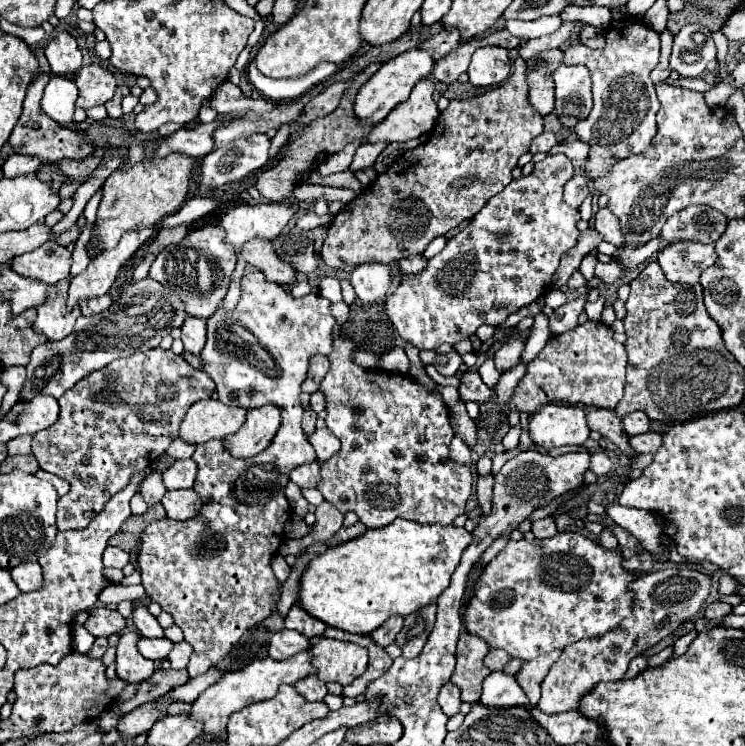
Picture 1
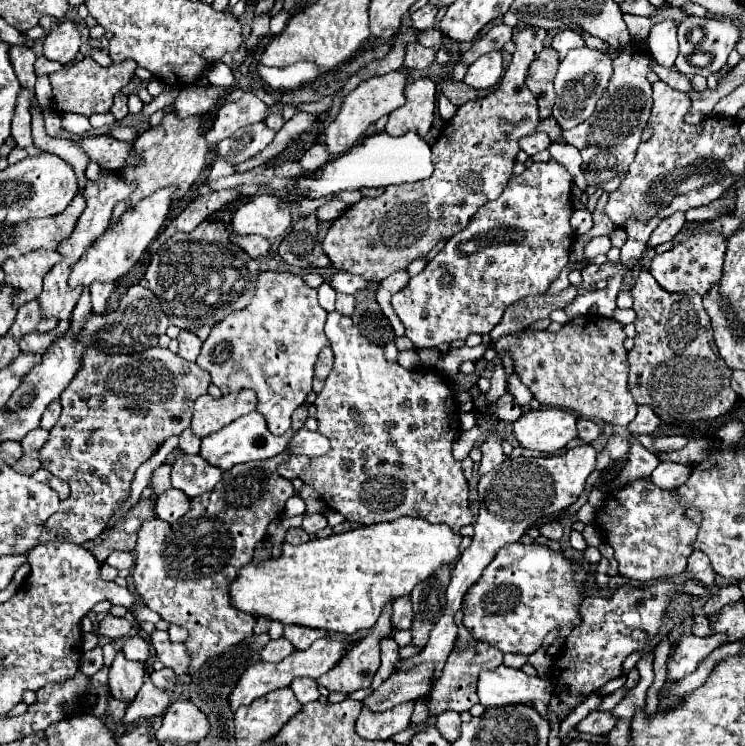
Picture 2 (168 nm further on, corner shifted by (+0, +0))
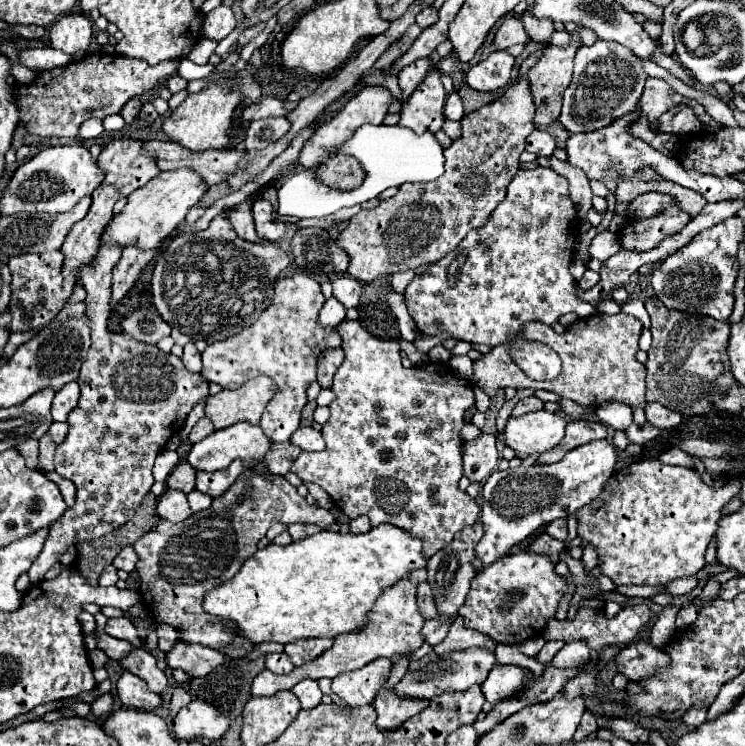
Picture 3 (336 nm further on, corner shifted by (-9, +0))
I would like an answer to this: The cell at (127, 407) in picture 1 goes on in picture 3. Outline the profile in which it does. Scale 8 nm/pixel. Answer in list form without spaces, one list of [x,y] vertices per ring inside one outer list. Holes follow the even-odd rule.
[[[106,246],[106,250],[98,250],[96,260],[90,266],[86,266],[86,270],[82,270],[82,284],[88,294],[86,318],[92,334],[92,344],[88,350],[88,358],[84,360],[78,376],[80,402],[68,414],[70,428],[66,440],[60,446],[56,446],[54,454],[56,472],[72,480],[78,492],[76,492],[76,504],[50,526],[44,548],[34,560],[32,568],[28,570],[28,576],[34,584],[40,582],[44,574],[54,564],[60,562],[60,556],[68,548],[76,546],[78,542],[88,542],[112,534],[116,528],[120,528],[124,522],[128,522],[134,516],[136,508],[142,504],[144,496],[150,492],[154,484],[152,466],[156,456],[166,448],[170,438],[176,436],[178,430],[184,426],[194,404],[198,404],[202,398],[208,398],[210,382],[200,372],[190,372],[178,356],[162,352],[158,346],[152,344],[134,342],[132,338],[126,338],[126,334],[108,330],[108,316],[112,312],[110,282],[112,282],[112,268],[116,266],[118,260],[120,260],[120,250]]]

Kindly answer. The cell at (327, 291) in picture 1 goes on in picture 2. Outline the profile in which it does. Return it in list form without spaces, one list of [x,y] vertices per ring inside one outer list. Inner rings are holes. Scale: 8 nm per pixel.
[[[327,282],[319,288],[319,304],[321,304],[327,312],[333,312],[333,310],[335,310],[335,292],[333,292],[333,288],[331,288]]]

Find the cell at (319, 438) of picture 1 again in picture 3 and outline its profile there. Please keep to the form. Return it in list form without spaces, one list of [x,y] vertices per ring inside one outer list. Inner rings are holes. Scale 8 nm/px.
[[[300,426],[294,434],[292,434],[292,438],[290,438],[290,442],[292,444],[296,444],[296,446],[300,446],[304,452],[314,452],[314,450],[324,450],[324,438],[322,438],[322,434],[318,432],[318,430],[314,430],[312,426],[308,426],[308,428],[304,428],[304,426]]]

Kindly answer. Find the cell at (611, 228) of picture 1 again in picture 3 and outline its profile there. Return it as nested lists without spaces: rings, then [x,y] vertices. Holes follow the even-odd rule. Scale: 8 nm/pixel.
[[[670,208],[662,212],[662,216],[652,220],[628,222],[618,234],[622,248],[632,252],[648,252],[656,248],[662,240],[674,236],[690,222],[690,216],[680,208]]]

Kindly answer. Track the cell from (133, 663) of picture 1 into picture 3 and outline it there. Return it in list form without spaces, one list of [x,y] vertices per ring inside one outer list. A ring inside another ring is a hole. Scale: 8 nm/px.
[[[124,670],[124,674],[120,676],[118,684],[116,684],[116,692],[118,692],[118,698],[124,706],[128,708],[138,708],[138,710],[154,710],[160,706],[162,698],[158,694],[154,694],[152,690],[148,690],[146,682]]]

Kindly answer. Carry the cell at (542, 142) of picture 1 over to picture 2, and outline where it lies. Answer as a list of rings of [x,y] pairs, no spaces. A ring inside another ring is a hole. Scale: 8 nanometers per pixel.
[[[535,132],[535,134],[525,136],[525,138],[519,140],[519,146],[521,146],[521,150],[523,150],[527,156],[533,156],[533,154],[537,154],[537,152],[541,152],[541,150],[547,150],[549,144],[551,144],[551,140],[549,140],[549,136],[543,134],[543,132]]]

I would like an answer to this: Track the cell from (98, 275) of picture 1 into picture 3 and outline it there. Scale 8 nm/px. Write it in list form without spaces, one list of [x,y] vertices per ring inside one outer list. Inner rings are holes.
[[[178,168],[172,172],[160,172],[154,180],[150,180],[146,186],[138,188],[128,196],[128,204],[120,214],[116,214],[104,228],[104,234],[100,238],[102,246],[136,246],[140,252],[154,250],[188,214],[188,210],[204,196],[206,184],[198,174],[186,168]]]

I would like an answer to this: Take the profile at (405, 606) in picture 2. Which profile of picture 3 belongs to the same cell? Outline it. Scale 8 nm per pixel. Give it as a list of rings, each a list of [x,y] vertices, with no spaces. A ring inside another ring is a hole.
[[[424,582],[418,586],[418,608],[420,608],[420,614],[424,620],[432,620],[436,618],[436,606],[434,606],[434,596],[432,596],[432,590],[430,586]]]

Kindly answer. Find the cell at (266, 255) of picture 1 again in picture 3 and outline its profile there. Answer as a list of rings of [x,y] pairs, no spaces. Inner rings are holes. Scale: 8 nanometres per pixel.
[[[242,202],[242,204],[234,206],[232,212],[230,212],[230,222],[232,222],[234,230],[238,232],[238,236],[240,236],[242,240],[248,240],[248,242],[264,242],[264,240],[258,238],[258,234],[256,234],[250,204]]]

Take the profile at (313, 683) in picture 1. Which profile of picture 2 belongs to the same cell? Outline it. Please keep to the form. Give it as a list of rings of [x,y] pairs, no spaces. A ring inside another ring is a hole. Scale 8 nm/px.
[[[295,678],[291,682],[291,690],[295,692],[297,700],[301,704],[309,704],[313,700],[319,698],[319,690],[317,690],[317,682],[315,680],[309,680],[309,678]]]

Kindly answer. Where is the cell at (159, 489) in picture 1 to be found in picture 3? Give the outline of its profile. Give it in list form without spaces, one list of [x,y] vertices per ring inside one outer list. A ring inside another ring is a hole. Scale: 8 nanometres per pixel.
[[[182,460],[168,476],[166,484],[168,484],[168,488],[176,488],[176,490],[182,490],[188,494],[194,490],[194,474],[196,474],[196,470],[186,460]]]

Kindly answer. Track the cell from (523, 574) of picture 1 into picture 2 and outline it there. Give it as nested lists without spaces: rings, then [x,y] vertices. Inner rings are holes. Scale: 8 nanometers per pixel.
[[[521,542],[509,544],[497,552],[491,564],[483,570],[483,576],[467,590],[463,598],[463,626],[479,640],[487,642],[501,652],[515,654],[533,654],[541,648],[543,638],[551,630],[561,630],[565,626],[579,626],[579,606],[583,602],[583,586],[589,580],[591,572],[583,566],[571,564],[561,552],[553,552],[547,546],[525,546]]]

